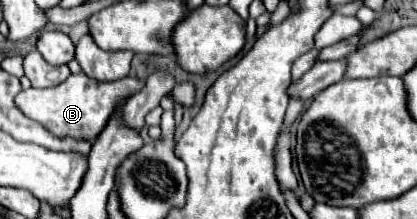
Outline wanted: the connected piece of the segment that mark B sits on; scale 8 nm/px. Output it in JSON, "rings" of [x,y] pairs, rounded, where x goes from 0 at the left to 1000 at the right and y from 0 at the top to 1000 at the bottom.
{"rings":[[[201,329],[168,338],[149,384],[125,402],[77,402],[53,411],[38,438],[38,484],[77,548],[96,557],[115,594],[125,594],[134,621],[177,621],[177,630],[211,630],[225,639],[230,612],[254,575],[264,521],[273,511],[278,475],[297,438],[317,438],[345,397],[345,379],[331,356],[288,356],[278,374],[221,374],[221,356],[206,356]]]}

